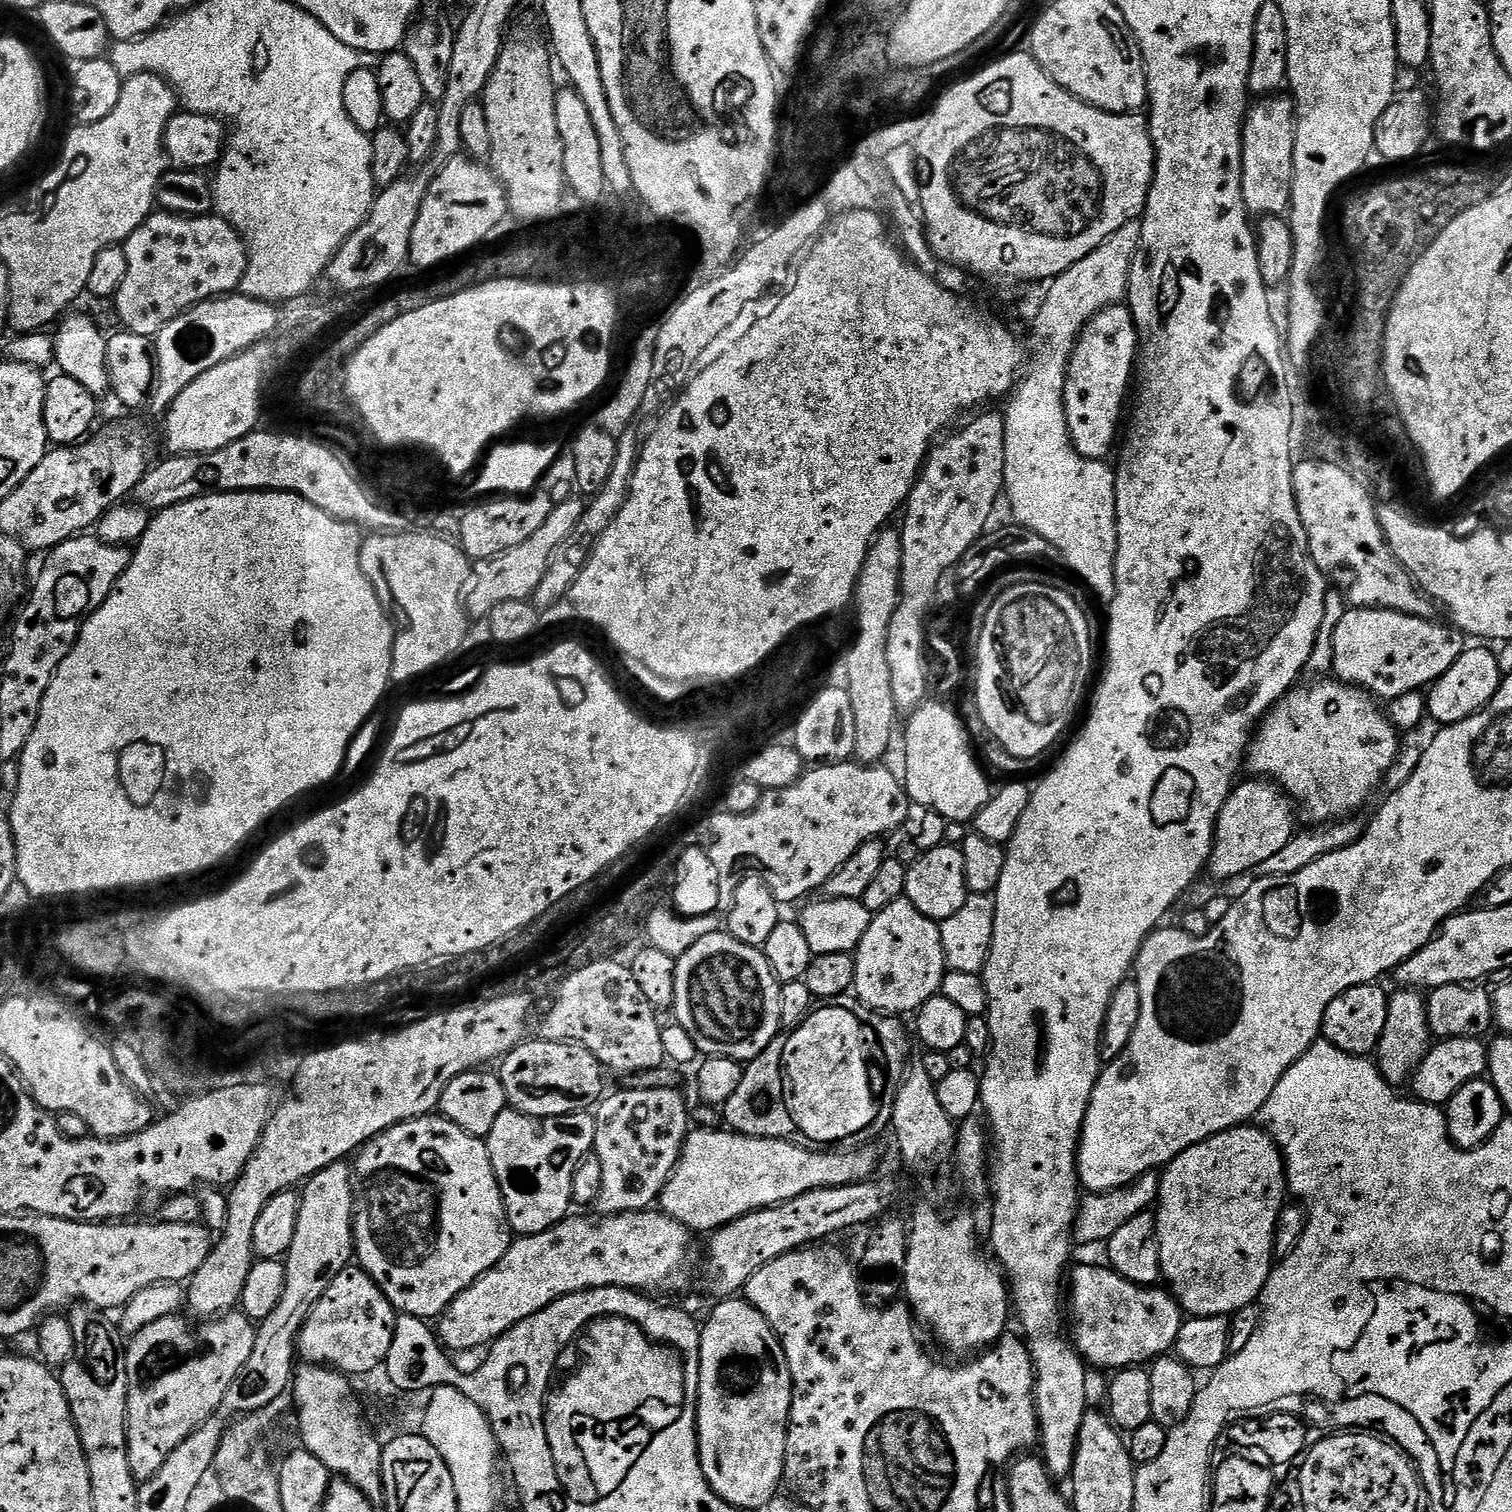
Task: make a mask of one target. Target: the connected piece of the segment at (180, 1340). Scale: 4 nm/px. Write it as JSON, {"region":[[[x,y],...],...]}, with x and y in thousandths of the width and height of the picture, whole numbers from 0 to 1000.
{"region":[[[154,866],[136,872],[130,875],[132,876],[130,878],[126,878],[120,871],[117,869],[104,872],[104,874],[99,874],[99,877],[95,878],[83,889],[85,961],[86,972],[91,980],[102,978],[102,975],[107,972],[107,967],[110,967],[110,964],[112,964],[112,962],[118,959],[118,956],[120,956],[134,940],[145,935],[147,925],[149,925],[149,919],[152,914],[155,914],[155,909],[163,903],[163,898],[165,898],[165,893],[168,893],[169,878],[161,867]]]}

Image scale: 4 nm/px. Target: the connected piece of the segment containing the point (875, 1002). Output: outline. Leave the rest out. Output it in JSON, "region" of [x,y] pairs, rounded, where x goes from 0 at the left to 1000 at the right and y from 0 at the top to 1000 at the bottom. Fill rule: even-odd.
{"region":[[[599,594],[584,599],[577,605],[565,634],[565,659],[582,671],[605,670],[615,659],[621,657],[626,642],[621,610],[612,607]]]}

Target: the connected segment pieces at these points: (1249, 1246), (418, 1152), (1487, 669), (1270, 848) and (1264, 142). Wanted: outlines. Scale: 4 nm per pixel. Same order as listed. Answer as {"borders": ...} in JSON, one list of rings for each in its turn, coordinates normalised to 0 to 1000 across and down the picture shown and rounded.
{"borders":[[[[821,745],[814,746],[810,749],[803,750],[800,753],[796,754],[779,763],[769,773],[767,779],[767,791],[763,797],[765,805],[765,815],[766,816],[766,827],[767,827],[767,840],[769,846],[772,847],[772,851],[774,853],[781,866],[786,871],[790,870],[812,870],[814,871],[815,868],[819,867],[821,864],[830,862],[833,860],[833,855],[835,854],[839,843],[843,838],[843,819],[844,818],[844,809],[847,802],[851,798],[851,771],[849,763],[847,759],[841,755],[841,751],[833,745]]],[[[290,737],[278,738],[277,741],[269,741],[268,743],[262,743],[244,754],[240,759],[237,760],[234,770],[234,790],[235,792],[235,804],[234,805],[234,831],[237,838],[243,841],[249,851],[255,856],[255,858],[262,866],[263,868],[274,870],[276,872],[285,874],[290,871],[303,858],[303,856],[308,854],[317,844],[323,841],[327,836],[335,829],[339,823],[339,815],[336,812],[336,804],[333,800],[333,793],[327,776],[327,771],[324,769],[322,756],[318,752],[308,750],[300,742],[294,741]]],[[[979,427],[981,429],[972,428],[944,456],[943,458],[943,471],[945,474],[948,474],[950,476],[950,479],[957,480],[964,479],[970,475],[974,474],[976,471],[979,471],[991,459],[991,454],[993,449],[992,443],[992,435],[989,431],[986,431],[986,428]]],[[[833,515],[825,515],[828,516],[815,521],[804,542],[803,558],[798,572],[798,579],[802,579],[804,582],[815,582],[825,577],[830,577],[831,573],[837,570],[837,567],[844,563],[848,562],[848,560],[851,560],[856,552],[855,532],[853,527],[843,518]]],[[[836,65],[825,72],[821,85],[821,128],[823,137],[831,144],[844,144],[853,140],[854,134],[857,70],[854,65]]]]}

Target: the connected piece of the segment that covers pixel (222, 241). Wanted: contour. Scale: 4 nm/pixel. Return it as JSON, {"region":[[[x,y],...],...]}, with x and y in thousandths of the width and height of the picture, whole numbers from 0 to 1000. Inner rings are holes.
{"region":[[[108,139],[101,140],[85,155],[81,163],[83,168],[83,185],[81,186],[81,192],[78,192],[75,200],[80,215],[85,220],[99,224],[105,222],[110,215],[125,204],[129,204],[136,198],[155,194],[164,178],[163,161],[156,150],[145,142],[116,143]]]}

